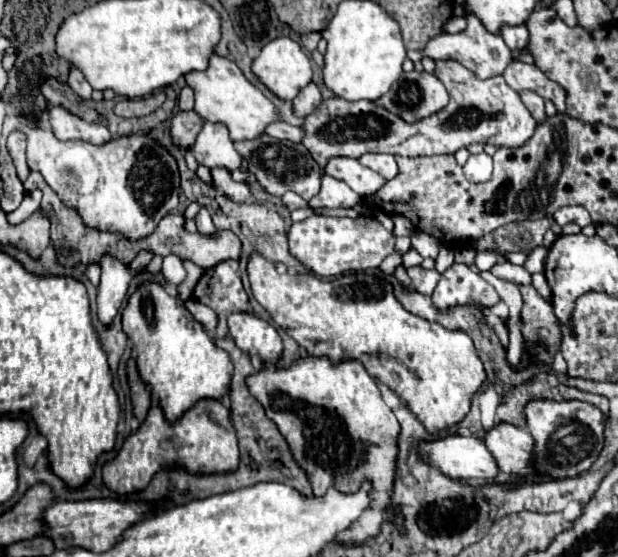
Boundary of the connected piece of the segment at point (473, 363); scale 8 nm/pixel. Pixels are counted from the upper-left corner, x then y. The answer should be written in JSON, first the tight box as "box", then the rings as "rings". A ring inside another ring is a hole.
{"box":[248,254,486,434],"rings":[[[260,254],[250,256],[248,278],[256,300],[288,336],[292,336],[302,348],[306,348],[310,356],[326,356],[332,364],[340,364],[344,360],[362,362],[372,378],[388,386],[402,402],[406,402],[408,410],[422,422],[422,426],[430,434],[438,434],[460,424],[470,410],[472,396],[480,392],[482,384],[486,382],[484,364],[470,336],[460,330],[450,332],[436,322],[430,324],[428,320],[406,312],[402,304],[394,298],[394,290],[384,278],[370,276],[366,272],[350,272],[346,276],[338,276],[338,280],[334,282],[322,280],[312,274],[298,274],[296,278],[288,280],[280,276],[276,272],[276,266]]]}

